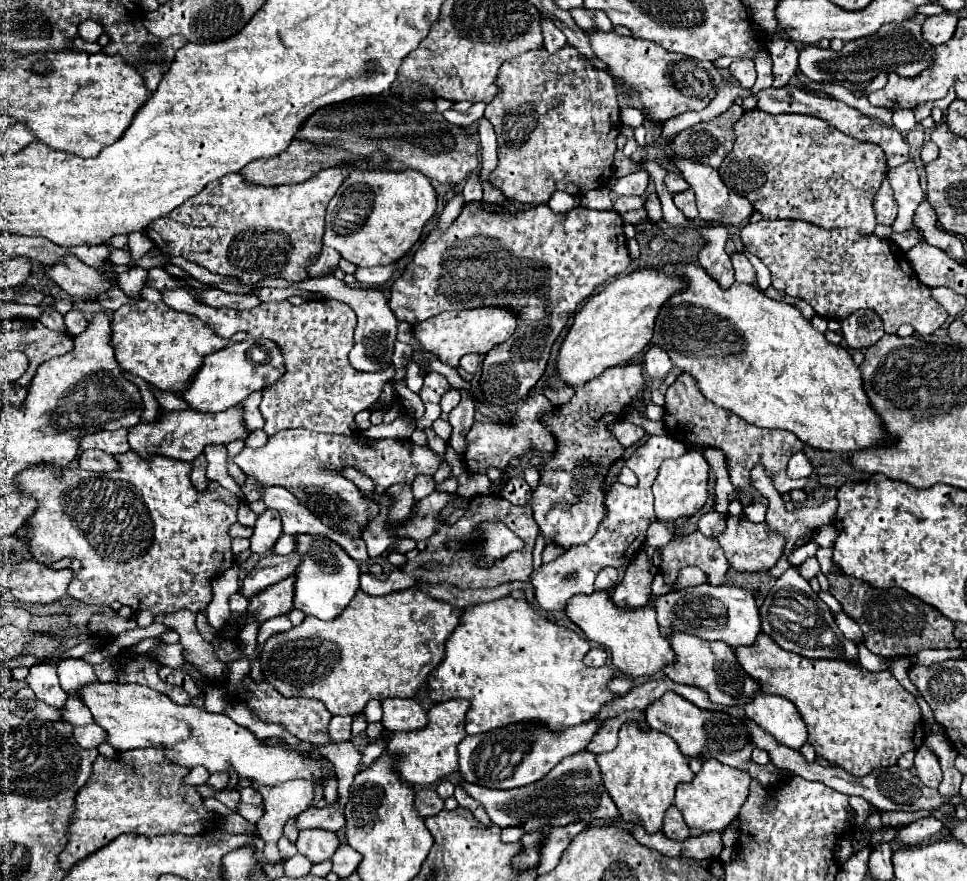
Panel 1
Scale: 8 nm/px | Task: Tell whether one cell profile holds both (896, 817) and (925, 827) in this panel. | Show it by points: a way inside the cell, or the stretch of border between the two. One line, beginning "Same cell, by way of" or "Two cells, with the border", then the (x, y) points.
Two cells, with the border (896, 828), (899, 825), (902, 826), (904, 824), (910, 824), (910, 822), (920, 820), (920, 818), (928, 818), (930, 816), (933, 816)

